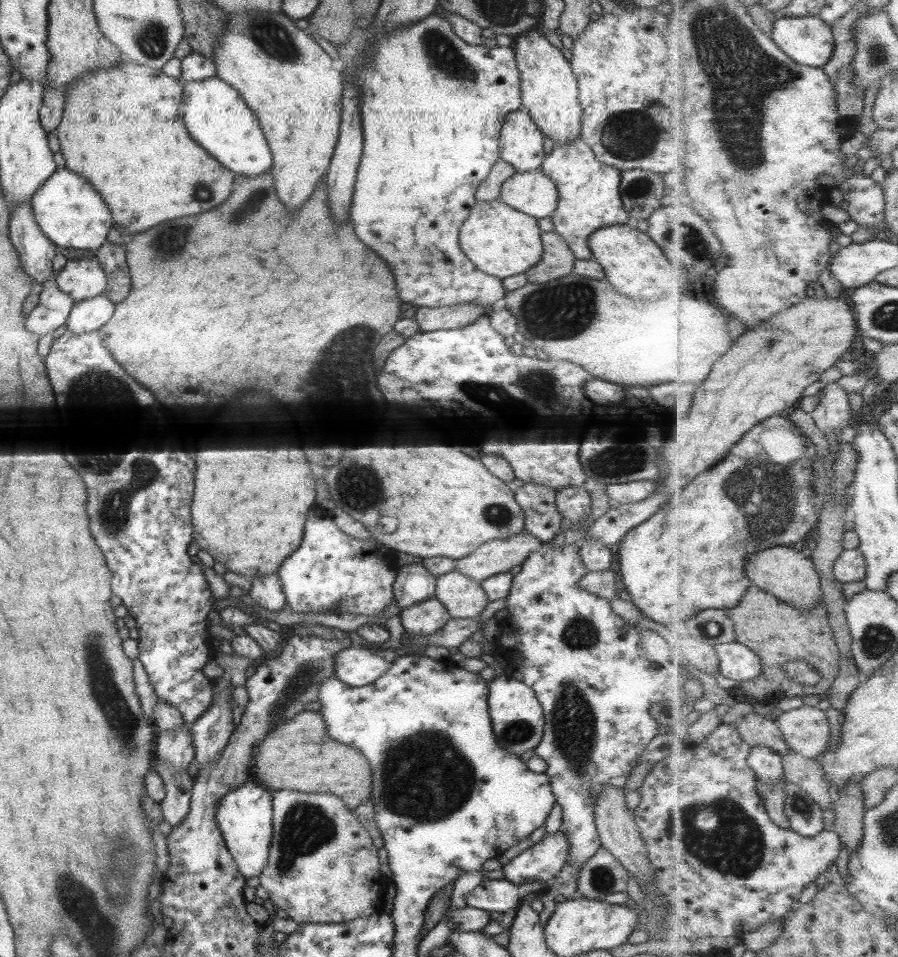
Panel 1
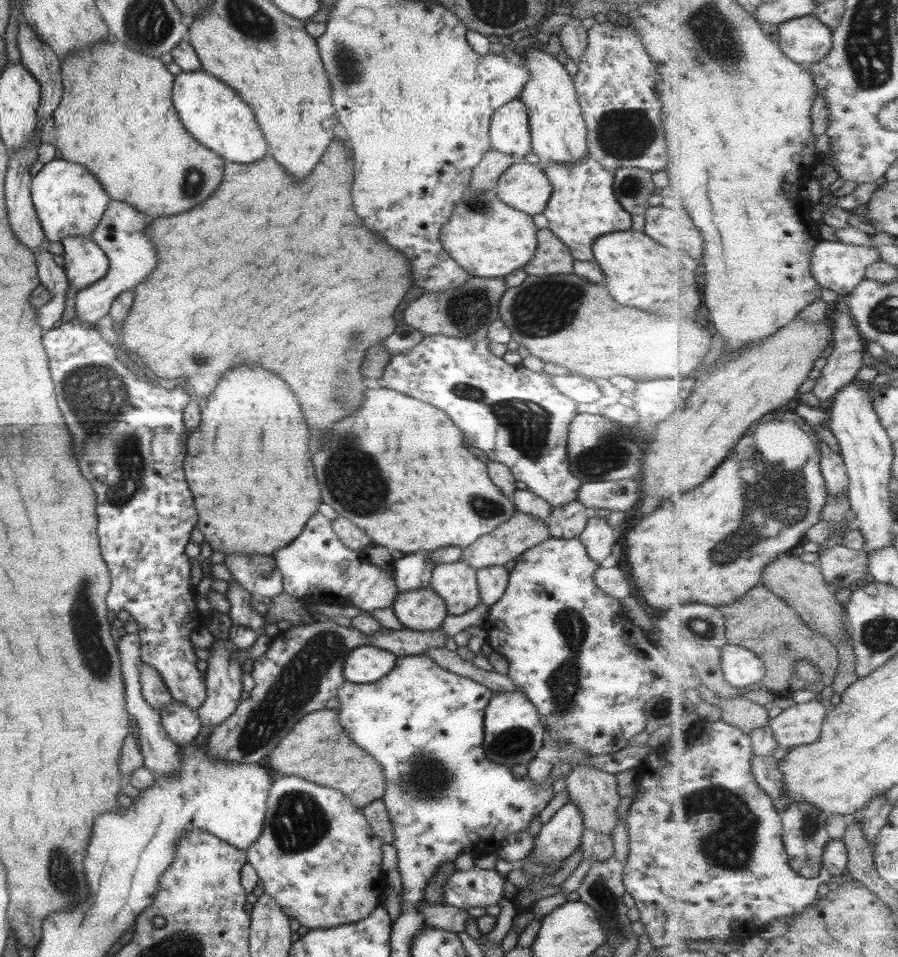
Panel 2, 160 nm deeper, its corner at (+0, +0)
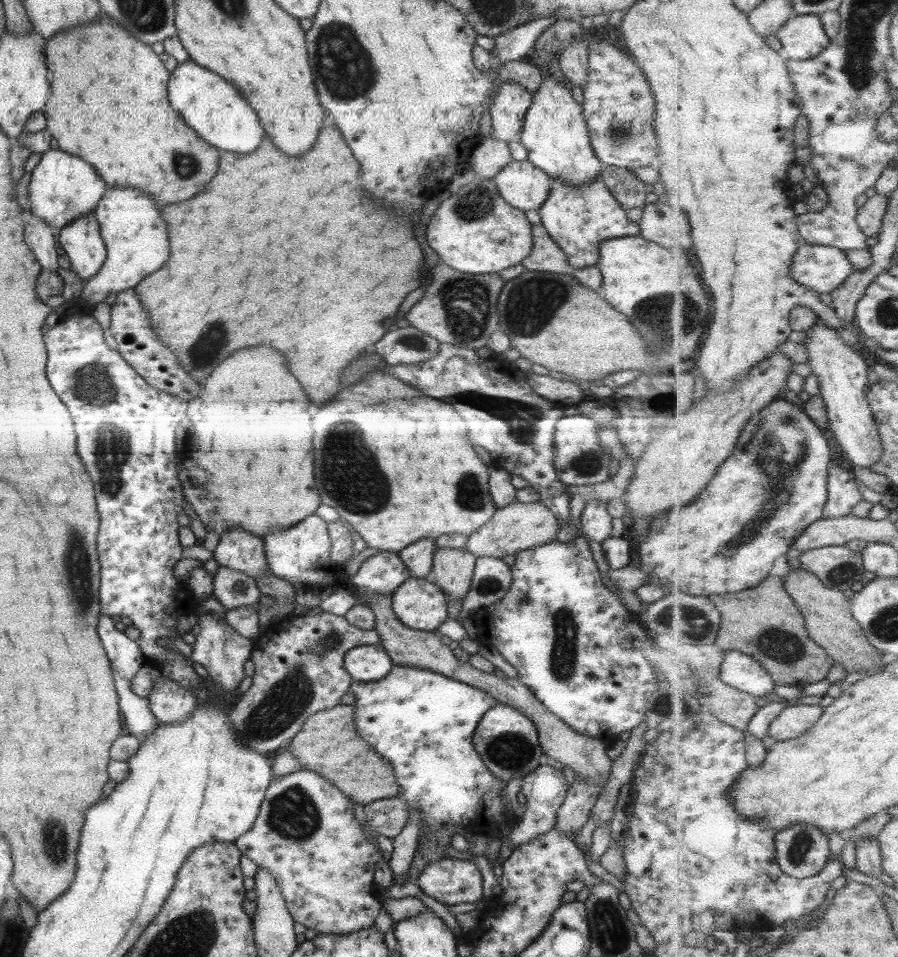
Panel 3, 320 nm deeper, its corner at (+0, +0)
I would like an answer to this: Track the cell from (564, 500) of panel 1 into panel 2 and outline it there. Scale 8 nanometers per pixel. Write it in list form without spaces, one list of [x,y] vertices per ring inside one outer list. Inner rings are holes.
[[[578,500],[553,508],[546,522],[549,534],[553,538],[575,538],[583,530],[589,512]]]

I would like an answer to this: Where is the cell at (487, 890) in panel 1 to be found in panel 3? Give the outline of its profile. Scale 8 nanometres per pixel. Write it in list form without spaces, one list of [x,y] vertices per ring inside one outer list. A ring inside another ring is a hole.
[[[441,857],[425,866],[416,878],[420,892],[442,905],[475,903],[482,896],[481,875],[472,862]]]

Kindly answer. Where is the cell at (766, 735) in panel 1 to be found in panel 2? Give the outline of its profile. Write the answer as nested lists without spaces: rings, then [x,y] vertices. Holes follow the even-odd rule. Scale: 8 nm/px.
[[[739,693],[731,698],[721,698],[719,694],[711,694],[717,704],[720,705],[721,720],[752,735],[753,730],[771,726],[771,718],[763,705],[751,702]]]

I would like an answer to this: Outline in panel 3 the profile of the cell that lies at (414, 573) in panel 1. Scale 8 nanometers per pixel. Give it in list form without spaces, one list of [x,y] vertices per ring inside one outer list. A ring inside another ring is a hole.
[[[423,538],[415,540],[402,548],[398,555],[402,558],[403,564],[410,572],[410,577],[429,578],[430,568],[432,567],[432,554],[436,548],[434,540]]]

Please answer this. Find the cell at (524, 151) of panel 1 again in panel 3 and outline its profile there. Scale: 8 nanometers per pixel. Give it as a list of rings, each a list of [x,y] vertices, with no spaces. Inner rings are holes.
[[[505,81],[492,97],[489,106],[490,140],[508,144],[521,132],[524,116],[531,105],[532,93],[515,81]]]

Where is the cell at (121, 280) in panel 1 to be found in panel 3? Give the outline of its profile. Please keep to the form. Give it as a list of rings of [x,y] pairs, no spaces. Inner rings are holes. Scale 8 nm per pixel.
[[[123,289],[117,293],[110,309],[109,332],[117,344],[116,351],[120,357],[147,385],[185,402],[198,396],[203,384],[187,378],[187,372],[178,364],[177,357],[172,353],[172,350],[159,342],[150,325],[148,312],[142,307],[135,289]]]

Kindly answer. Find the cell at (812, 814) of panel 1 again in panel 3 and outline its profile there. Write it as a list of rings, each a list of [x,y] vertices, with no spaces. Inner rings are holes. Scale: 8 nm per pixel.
[[[796,824],[776,836],[779,867],[796,879],[809,879],[823,871],[830,859],[830,838],[818,826]]]

